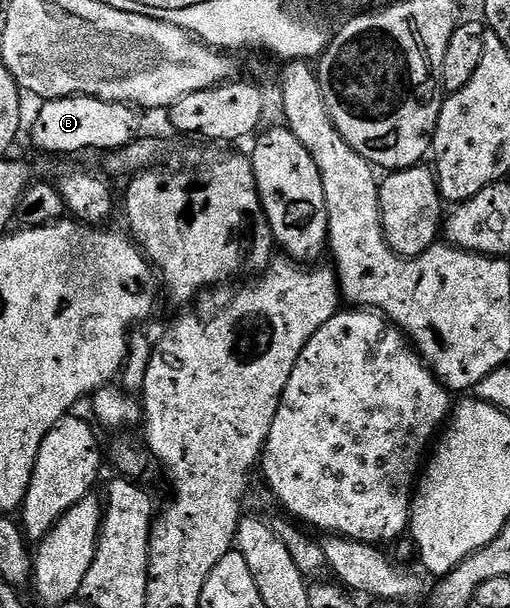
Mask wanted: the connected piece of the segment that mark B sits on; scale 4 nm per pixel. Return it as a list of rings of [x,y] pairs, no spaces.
[[[81,94],[75,98],[54,98],[43,103],[32,122],[32,142],[40,150],[52,154],[80,154],[83,150],[122,150],[136,141],[140,130],[140,118],[137,107],[126,102],[107,102],[101,98],[91,98]]]

